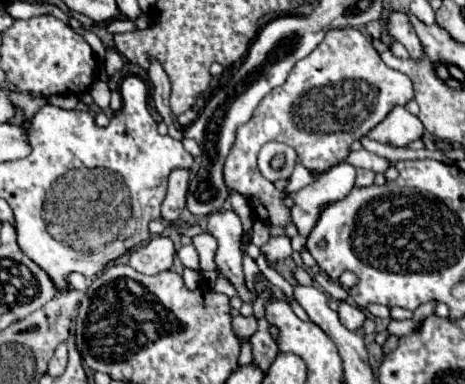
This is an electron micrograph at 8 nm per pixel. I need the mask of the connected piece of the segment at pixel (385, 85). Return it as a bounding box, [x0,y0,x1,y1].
[224,27,414,227]

